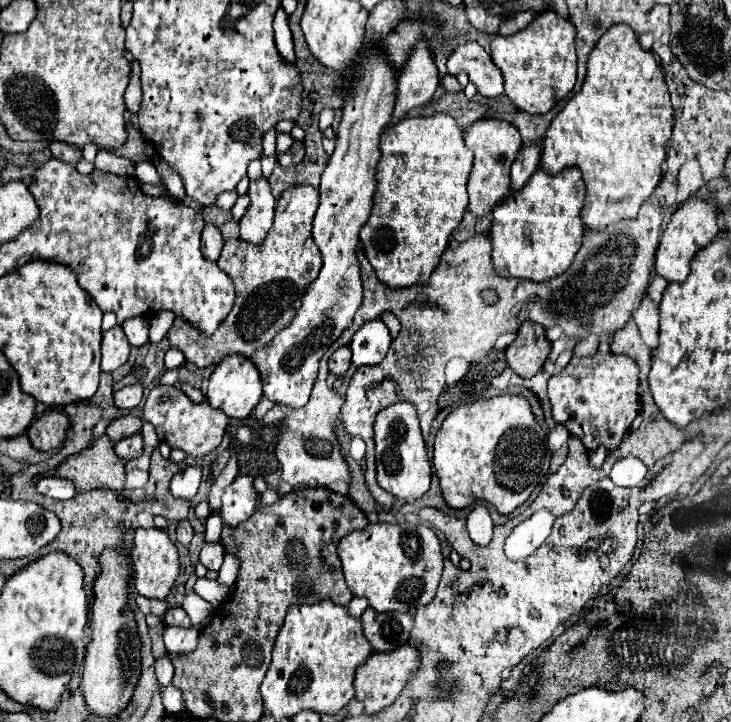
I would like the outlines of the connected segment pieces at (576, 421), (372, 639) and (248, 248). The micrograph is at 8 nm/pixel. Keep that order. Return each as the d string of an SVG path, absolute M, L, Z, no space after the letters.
M598 352L588 358L572 358L560 374L550 376L548 398L552 404L552 418L580 438L590 452L600 444L614 450L640 410L638 366L622 354Z
M366 608L362 614L364 636L376 652L390 652L410 640L414 618L408 612L374 612Z
M292 186L276 202L274 224L262 244L252 246L242 240L226 240L216 264L234 282L236 300L230 314L212 336L204 336L204 332L196 332L196 328L192 328L186 320L176 318L168 332L170 346L178 348L188 362L198 368L206 368L222 362L230 354L250 356L256 348L270 344L272 338L292 322L306 286L314 282L320 272L322 258L312 240L312 218L316 208L316 188Z

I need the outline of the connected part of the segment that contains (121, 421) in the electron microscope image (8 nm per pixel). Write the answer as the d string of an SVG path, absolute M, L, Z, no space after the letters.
M120 416L110 422L110 426L106 428L106 434L112 442L118 442L122 438L138 434L142 426L144 426L144 420L140 416Z

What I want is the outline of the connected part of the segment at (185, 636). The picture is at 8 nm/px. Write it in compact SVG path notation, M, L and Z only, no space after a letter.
M166 626L164 628L164 644L170 654L188 654L196 648L200 632L196 628L180 628L180 626Z

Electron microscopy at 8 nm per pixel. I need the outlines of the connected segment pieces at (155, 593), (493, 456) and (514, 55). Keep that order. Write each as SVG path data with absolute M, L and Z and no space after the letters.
M136 528L132 532L132 584L138 594L146 598L158 598L164 600L172 586L176 576L180 574L180 560L178 560L178 550L174 542L168 538L166 530L160 528Z
M494 396L490 400L478 400L452 410L442 422L434 440L434 470L442 482L442 494L450 508L466 508L472 500L486 500L500 514L512 514L524 504L536 486L540 486L548 474L550 454L546 446L546 432L536 422L530 404L524 396Z
M554 10L536 16L524 30L510 36L496 36L492 40L492 60L502 70L506 96L518 110L528 114L546 114L558 100L562 100L576 82L576 28L570 20L560 18Z

